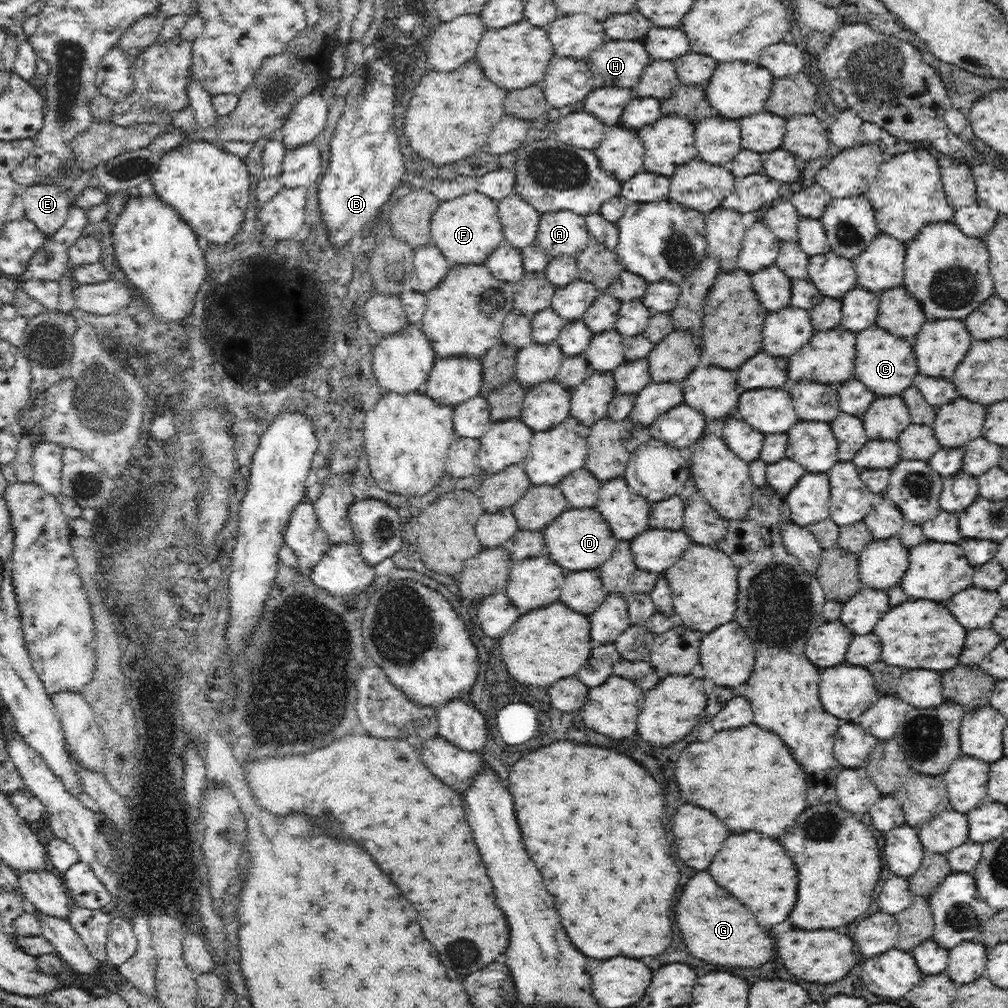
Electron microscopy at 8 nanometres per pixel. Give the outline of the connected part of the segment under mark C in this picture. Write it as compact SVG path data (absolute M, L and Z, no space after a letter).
M866 328L860 334L856 333L856 356L854 356L854 379L862 383L868 390L878 397L900 395L904 388L912 384L917 375L917 366L914 364L914 352L910 342L898 340L890 336L882 328Z

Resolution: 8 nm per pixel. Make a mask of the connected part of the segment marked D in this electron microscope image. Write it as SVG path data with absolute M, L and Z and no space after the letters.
M595 506L581 509L568 508L542 531L549 550L549 558L565 572L598 570L614 556L619 543L610 525Z

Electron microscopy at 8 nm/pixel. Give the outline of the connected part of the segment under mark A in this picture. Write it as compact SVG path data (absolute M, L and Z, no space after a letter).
M568 209L542 213L535 236L548 260L562 255L576 258L590 239L585 218Z

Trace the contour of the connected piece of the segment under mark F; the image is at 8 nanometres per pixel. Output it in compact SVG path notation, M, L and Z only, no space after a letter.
M478 192L441 202L430 220L432 244L440 249L449 268L484 263L488 255L502 244L502 232L497 202Z

